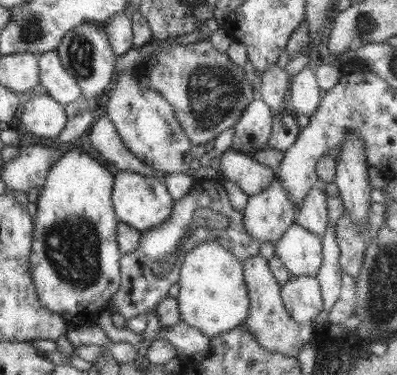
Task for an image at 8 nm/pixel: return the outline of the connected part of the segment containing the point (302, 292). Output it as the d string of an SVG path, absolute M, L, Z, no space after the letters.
M291 277L281 286L281 297L285 309L299 325L311 324L324 310L322 291L316 277Z

